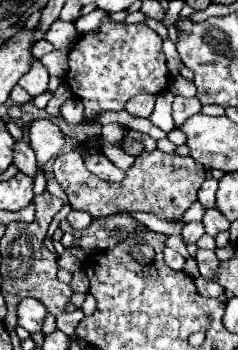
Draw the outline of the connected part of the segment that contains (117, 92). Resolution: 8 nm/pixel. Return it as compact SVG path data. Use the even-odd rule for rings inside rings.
M105 16L99 32L81 36L69 54L67 84L83 100L85 120L89 122L95 120L97 112L123 110L125 102L137 94L163 92L167 82L169 70L165 66L161 36L153 32L145 22L123 24L111 22Z

